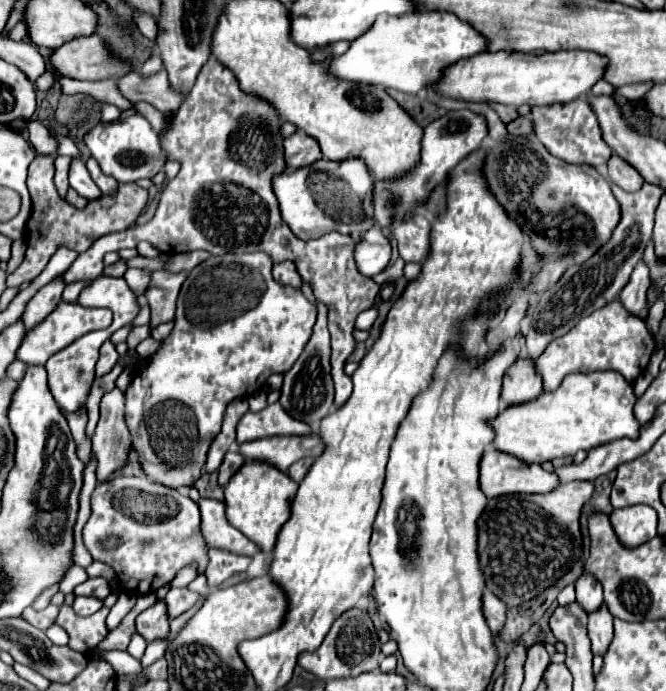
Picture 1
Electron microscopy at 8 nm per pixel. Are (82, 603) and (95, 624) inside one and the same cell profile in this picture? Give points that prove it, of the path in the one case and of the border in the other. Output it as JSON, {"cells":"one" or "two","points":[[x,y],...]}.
{"cells":"two","points":[[72,606],[77,616],[87,617],[91,616],[91,614],[95,614],[95,612],[98,612],[104,605]]}

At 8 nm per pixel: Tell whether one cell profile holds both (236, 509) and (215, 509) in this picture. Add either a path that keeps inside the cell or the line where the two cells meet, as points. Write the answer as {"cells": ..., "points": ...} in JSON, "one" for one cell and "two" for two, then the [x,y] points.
{"cells":"two","points":[[224,501],[228,521],[233,526],[236,526],[237,530],[243,532],[249,540],[255,542],[261,549],[261,553]]}

